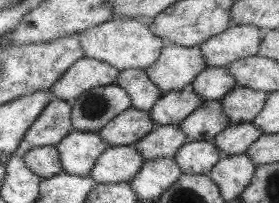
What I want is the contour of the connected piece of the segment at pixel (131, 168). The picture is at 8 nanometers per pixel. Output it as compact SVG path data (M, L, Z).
M134 146L107 147L96 158L88 176L96 184L129 183L142 164L142 156Z

